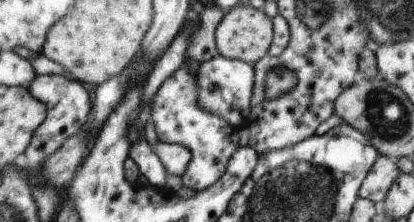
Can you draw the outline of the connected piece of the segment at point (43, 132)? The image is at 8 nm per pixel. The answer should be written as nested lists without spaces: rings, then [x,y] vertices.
[[[38,74],[29,84],[28,89],[40,102],[44,102],[46,108],[48,108],[46,120],[34,133],[33,141],[25,152],[28,162],[27,169],[30,172],[40,172],[42,164],[50,156],[54,156],[70,137],[85,130],[88,117],[92,114],[93,102],[90,100],[90,92],[82,86],[80,81],[71,79],[67,74]]]

